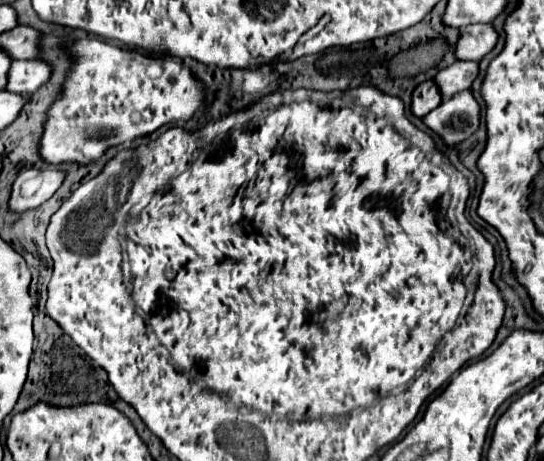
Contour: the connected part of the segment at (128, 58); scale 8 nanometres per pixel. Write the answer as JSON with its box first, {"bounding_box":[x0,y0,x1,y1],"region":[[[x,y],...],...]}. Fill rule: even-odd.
{"bounding_box":[41,39,203,163],"region":[[[100,39],[77,41],[69,47],[69,53],[75,63],[59,101],[49,109],[41,137],[41,155],[49,163],[95,161],[109,145],[153,133],[173,119],[187,121],[203,103],[203,85],[177,59],[147,57]]]}

